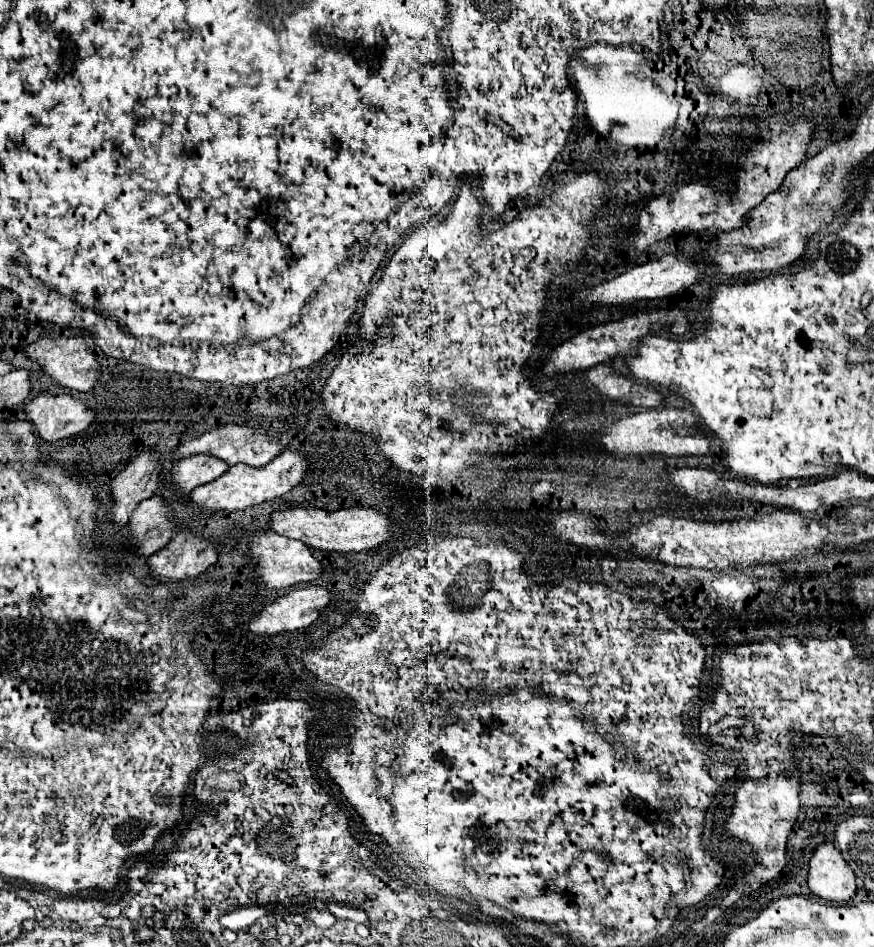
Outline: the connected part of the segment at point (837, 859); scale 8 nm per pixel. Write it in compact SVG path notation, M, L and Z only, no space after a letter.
M821 844L809 862L809 888L821 900L845 904L857 892L853 870L843 860L841 852L831 844Z

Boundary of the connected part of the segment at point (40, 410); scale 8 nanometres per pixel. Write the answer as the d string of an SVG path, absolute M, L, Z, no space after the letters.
M41 394L27 400L23 406L27 420L35 426L35 434L45 444L75 436L83 432L93 422L93 412L89 412L81 400L73 396L49 396Z

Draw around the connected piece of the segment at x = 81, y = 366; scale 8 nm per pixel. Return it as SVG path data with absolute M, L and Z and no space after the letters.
M59 338L59 340L37 340L25 348L25 356L39 364L39 370L49 376L57 386L75 390L75 392L89 392L91 386L99 380L99 362L95 356L85 348L81 338Z

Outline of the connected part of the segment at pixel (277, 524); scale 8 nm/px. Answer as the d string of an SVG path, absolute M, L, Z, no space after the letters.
M287 508L273 512L269 524L273 532L295 538L317 552L361 552L393 538L391 520L373 508L347 508L337 512L319 508Z

